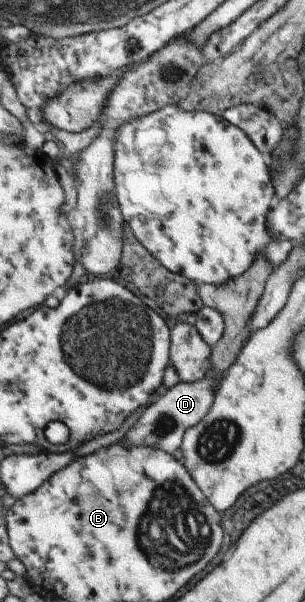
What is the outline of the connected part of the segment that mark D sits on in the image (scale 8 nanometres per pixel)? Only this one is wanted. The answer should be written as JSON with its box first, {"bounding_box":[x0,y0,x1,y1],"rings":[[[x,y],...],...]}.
{"bounding_box":[121,367,216,454],"rings":[[[210,367],[200,379],[192,383],[178,382],[142,411],[136,423],[126,431],[121,440],[125,444],[150,446],[160,448],[167,454],[174,453],[181,444],[183,433],[208,413],[216,388],[215,373],[210,370]]]}

